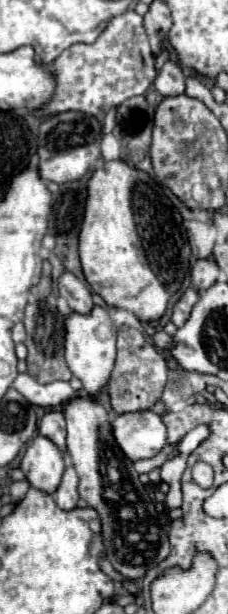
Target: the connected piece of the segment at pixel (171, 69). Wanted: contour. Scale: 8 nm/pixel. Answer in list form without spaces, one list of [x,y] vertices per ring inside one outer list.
[[[165,61],[165,65],[161,67],[153,87],[163,95],[163,97],[173,97],[173,95],[181,95],[185,93],[185,75],[179,63],[173,61]]]

